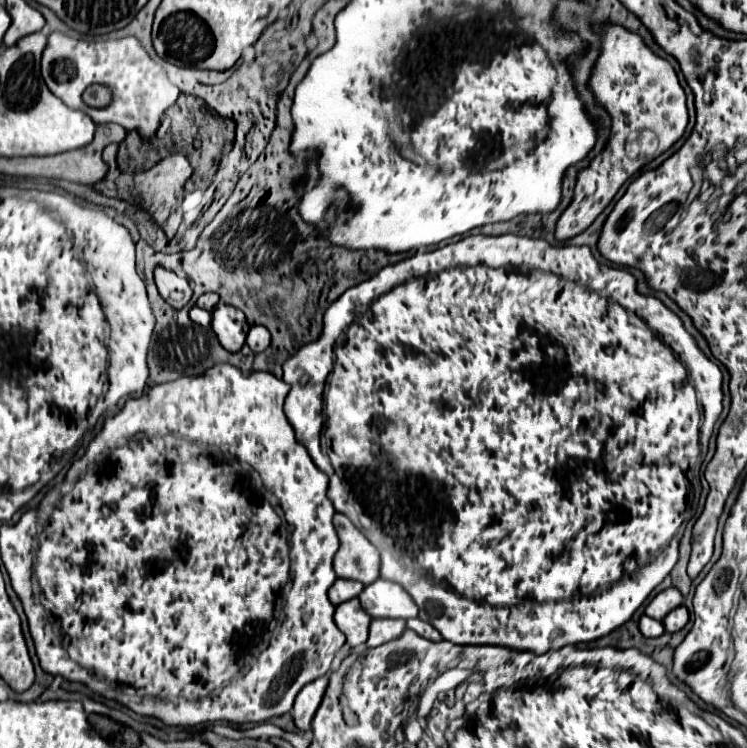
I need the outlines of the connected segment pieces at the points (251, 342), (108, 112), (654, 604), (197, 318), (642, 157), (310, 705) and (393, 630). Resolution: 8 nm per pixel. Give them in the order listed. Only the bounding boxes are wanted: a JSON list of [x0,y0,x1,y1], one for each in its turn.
[[247,327,271,353],[41,31,179,139],[645,587,683,621],[189,305,211,327],[557,25,689,241],[291,675,329,731],[367,619,407,647]]

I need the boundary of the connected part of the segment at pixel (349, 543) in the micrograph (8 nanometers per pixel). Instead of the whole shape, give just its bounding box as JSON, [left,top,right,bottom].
[333,513,379,585]

